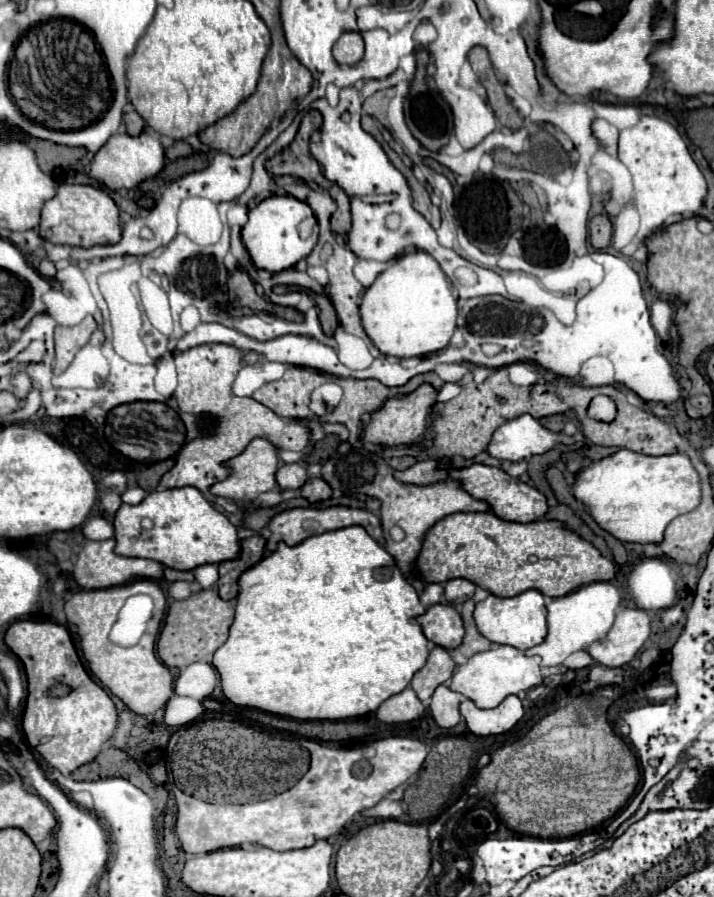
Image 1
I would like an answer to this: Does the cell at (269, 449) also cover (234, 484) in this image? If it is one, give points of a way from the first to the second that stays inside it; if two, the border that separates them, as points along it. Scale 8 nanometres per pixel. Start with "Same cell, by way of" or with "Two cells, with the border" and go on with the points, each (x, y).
Same cell, by way of (254, 471)

